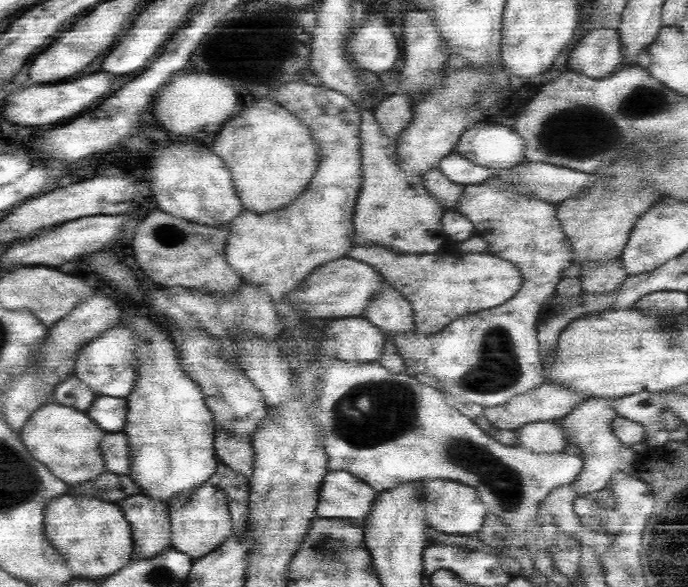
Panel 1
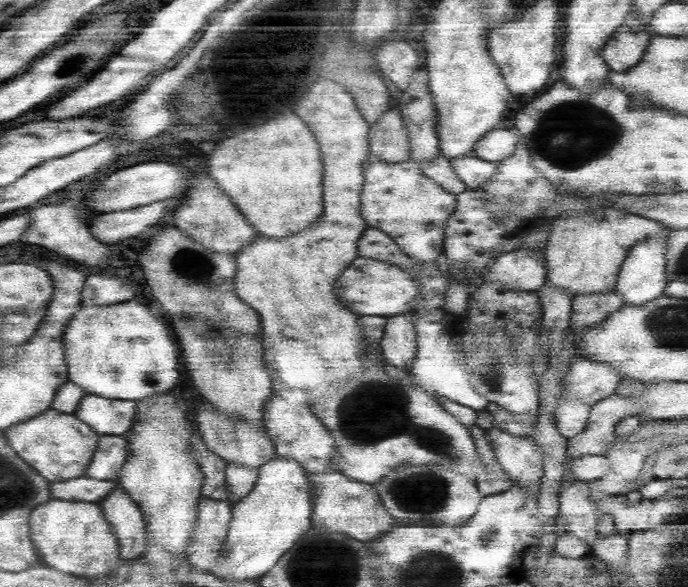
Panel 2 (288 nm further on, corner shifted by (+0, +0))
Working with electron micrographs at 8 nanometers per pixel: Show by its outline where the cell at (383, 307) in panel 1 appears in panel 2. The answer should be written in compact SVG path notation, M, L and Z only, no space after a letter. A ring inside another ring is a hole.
M408 314L388 316L388 328L380 344L386 364L396 366L400 374L404 370L412 372L414 360L418 356L418 336Z

